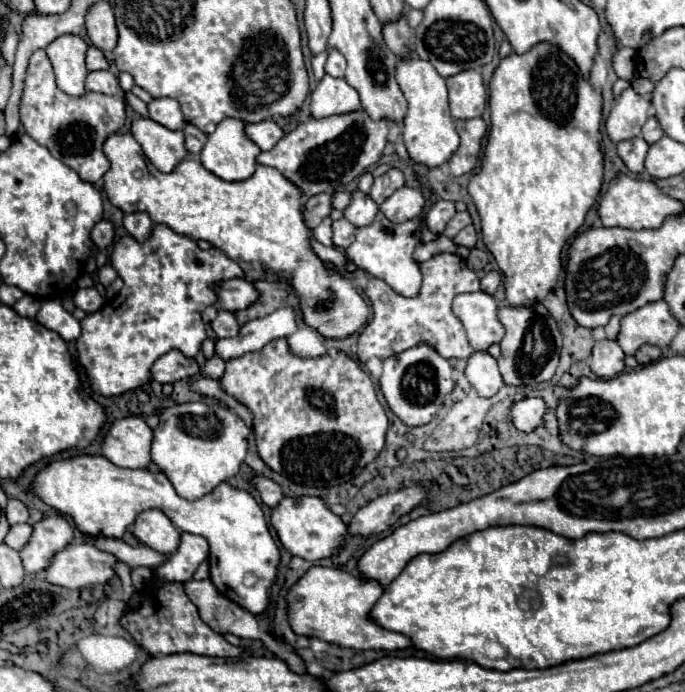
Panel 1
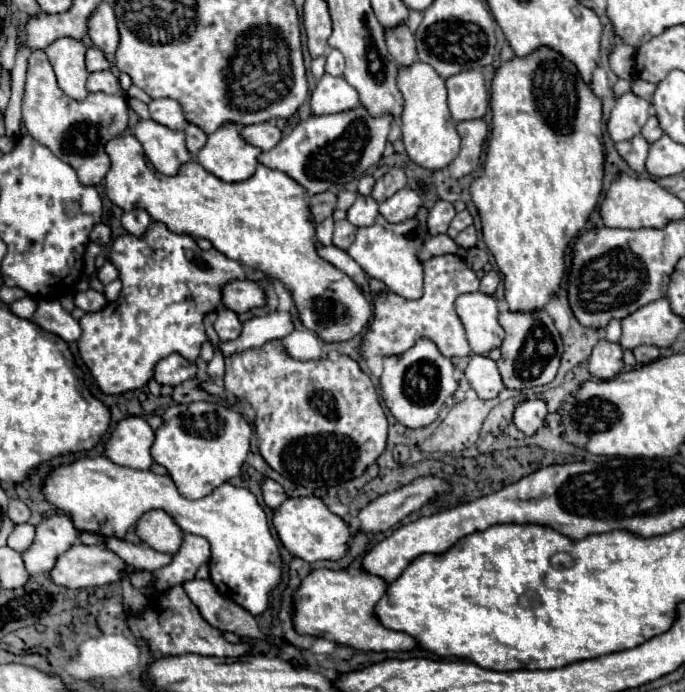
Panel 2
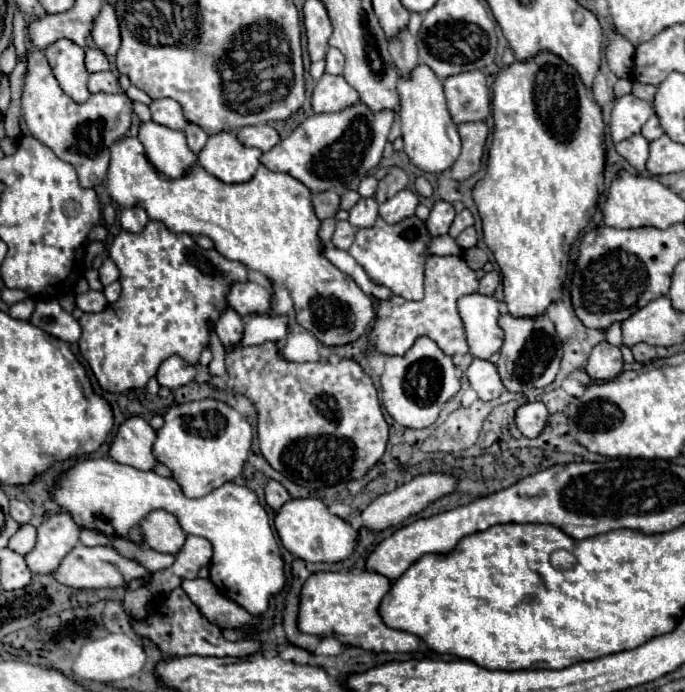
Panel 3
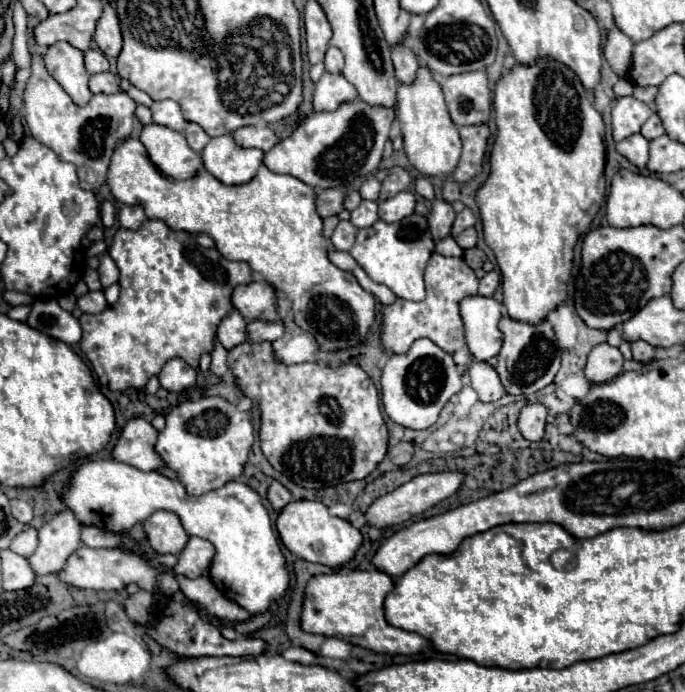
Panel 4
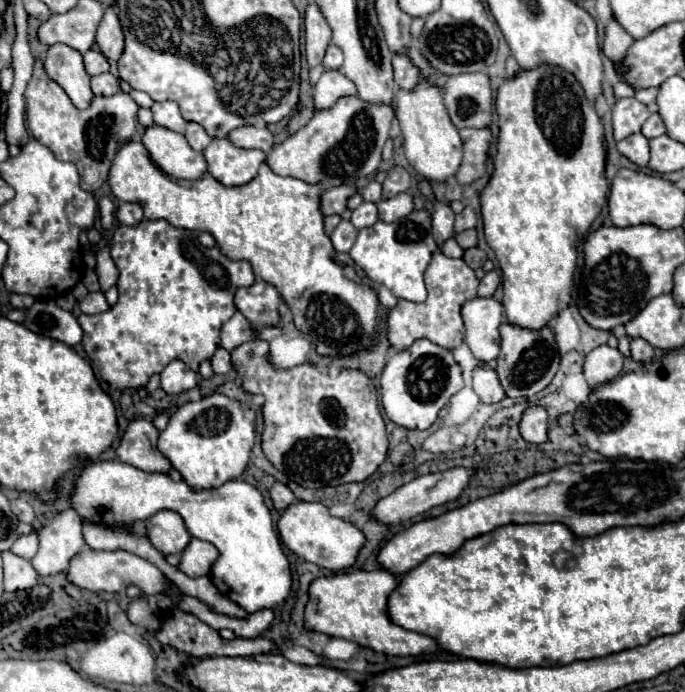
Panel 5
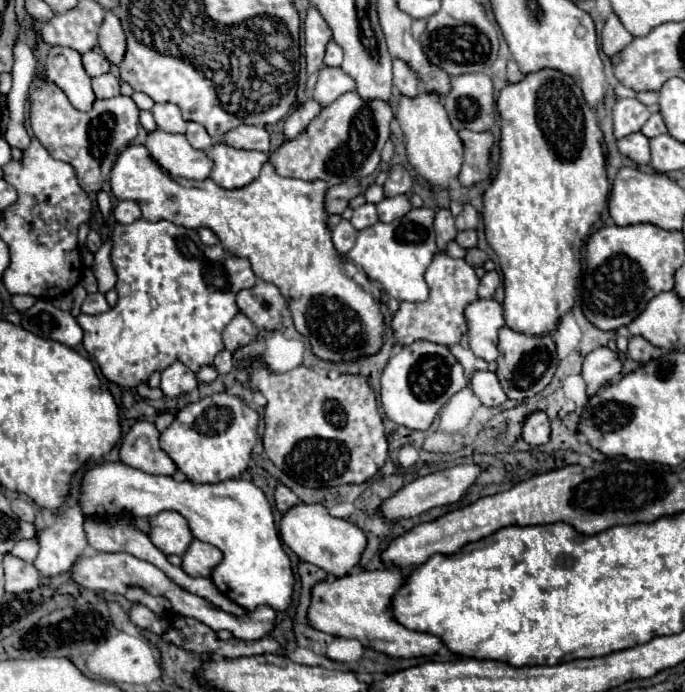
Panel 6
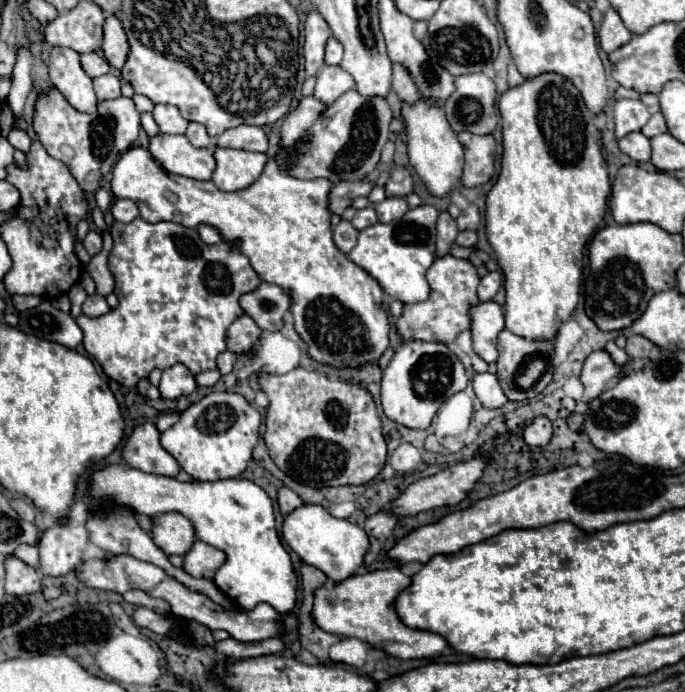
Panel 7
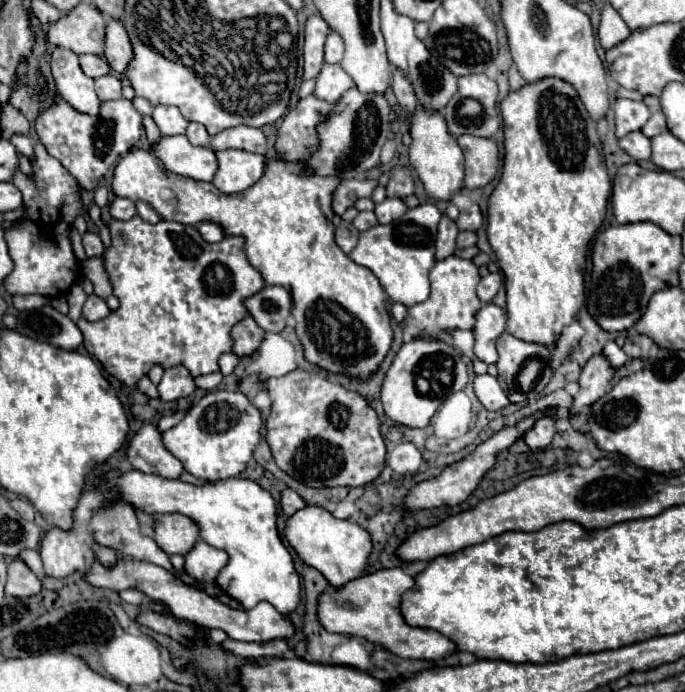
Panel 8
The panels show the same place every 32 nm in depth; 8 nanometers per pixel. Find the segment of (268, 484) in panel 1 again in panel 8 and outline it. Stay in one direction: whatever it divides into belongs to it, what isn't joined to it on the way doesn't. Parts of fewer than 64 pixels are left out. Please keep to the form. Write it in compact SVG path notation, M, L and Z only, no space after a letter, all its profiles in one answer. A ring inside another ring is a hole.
M286 488L286 490L282 490L282 494L280 494L280 506L282 506L282 512L284 512L286 516L290 516L290 514L294 514L296 510L304 508L306 502L304 502L294 490Z

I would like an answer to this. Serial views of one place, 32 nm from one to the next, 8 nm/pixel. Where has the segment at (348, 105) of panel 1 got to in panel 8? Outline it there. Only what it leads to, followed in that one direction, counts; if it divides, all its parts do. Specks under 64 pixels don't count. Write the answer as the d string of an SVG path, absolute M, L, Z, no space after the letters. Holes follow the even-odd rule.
M324 64L324 68L320 70L320 76L316 78L314 94L332 104L352 86L354 86L354 80L344 72L340 64Z

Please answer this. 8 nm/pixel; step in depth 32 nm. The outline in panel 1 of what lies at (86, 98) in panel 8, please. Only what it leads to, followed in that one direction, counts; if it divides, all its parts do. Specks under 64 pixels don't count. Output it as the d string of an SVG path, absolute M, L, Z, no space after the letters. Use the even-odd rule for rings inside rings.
M64 34L46 48L46 54L54 66L56 84L70 96L82 96L86 92L84 90L84 78L88 74L84 64L86 50L88 50L86 40L76 34Z

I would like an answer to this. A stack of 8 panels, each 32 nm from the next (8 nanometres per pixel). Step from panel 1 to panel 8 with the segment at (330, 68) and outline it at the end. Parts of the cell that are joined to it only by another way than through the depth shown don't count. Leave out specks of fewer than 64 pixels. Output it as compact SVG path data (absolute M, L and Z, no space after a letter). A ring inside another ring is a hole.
M330 32L328 40L326 40L326 62L328 64L338 64L342 60L344 54L344 44L340 40L340 36L336 32Z

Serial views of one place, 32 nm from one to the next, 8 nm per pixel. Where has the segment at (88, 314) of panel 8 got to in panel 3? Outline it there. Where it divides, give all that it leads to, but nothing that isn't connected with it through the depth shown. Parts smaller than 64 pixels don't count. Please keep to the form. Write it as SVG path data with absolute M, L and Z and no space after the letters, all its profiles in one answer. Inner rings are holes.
M88 290L88 292L76 296L76 306L84 312L100 312L106 306L106 298L102 292Z

